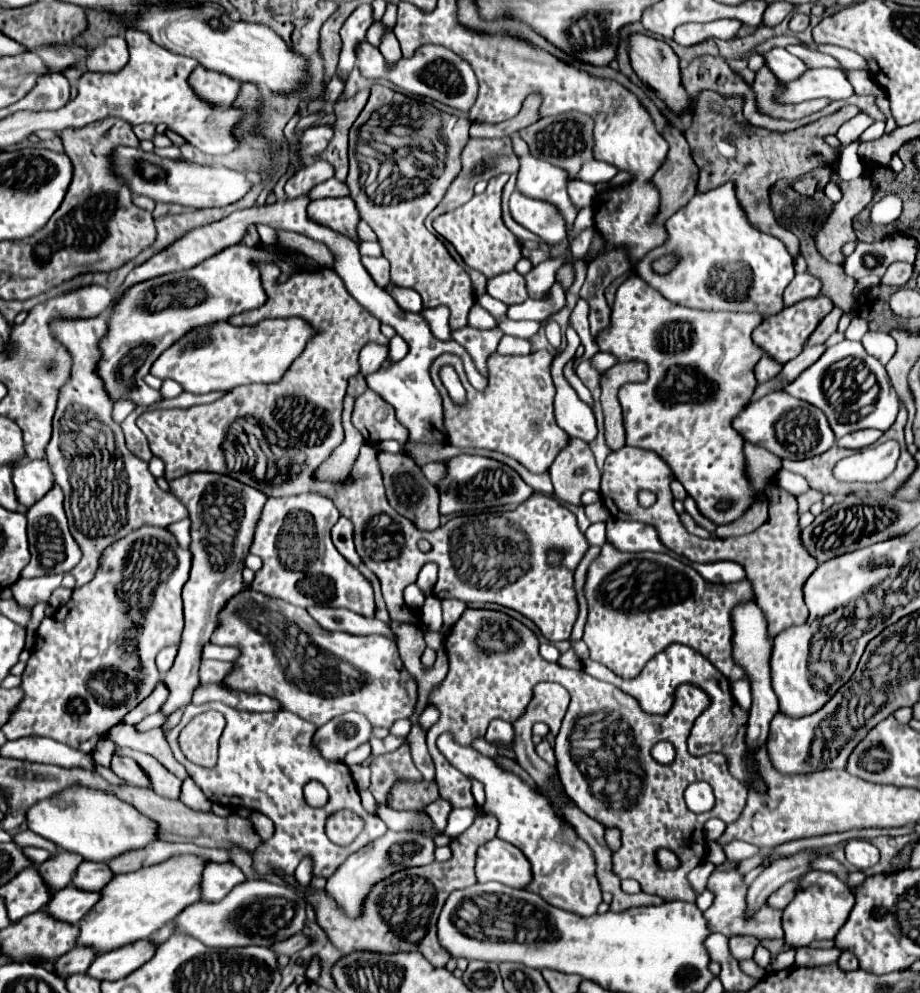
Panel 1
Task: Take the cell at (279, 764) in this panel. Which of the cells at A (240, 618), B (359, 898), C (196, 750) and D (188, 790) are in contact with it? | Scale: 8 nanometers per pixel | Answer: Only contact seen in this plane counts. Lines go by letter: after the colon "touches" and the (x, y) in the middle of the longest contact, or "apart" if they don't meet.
A: touches (300, 716)
B: touches (356, 851)
C: touches (218, 743)
D: touches (200, 788)

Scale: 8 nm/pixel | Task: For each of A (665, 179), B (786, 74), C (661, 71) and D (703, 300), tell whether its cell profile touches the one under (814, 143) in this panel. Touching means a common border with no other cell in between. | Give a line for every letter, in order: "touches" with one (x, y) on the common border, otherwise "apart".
A: touches (693, 160)
B: apart
C: touches (690, 107)
D: touches (746, 216)

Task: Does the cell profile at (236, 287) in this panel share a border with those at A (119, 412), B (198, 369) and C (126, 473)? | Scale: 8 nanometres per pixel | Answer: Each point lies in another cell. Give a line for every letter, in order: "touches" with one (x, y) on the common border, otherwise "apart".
A: touches (126, 399)
B: touches (181, 335)
C: touches (97, 361)

